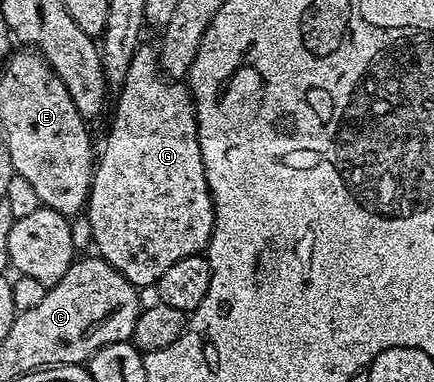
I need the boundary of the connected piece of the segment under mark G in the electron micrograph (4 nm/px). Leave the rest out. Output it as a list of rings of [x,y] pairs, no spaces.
[[[138,45],[131,64],[127,68],[127,76],[119,88],[121,94],[117,98],[117,111],[113,114],[113,123],[109,126],[109,135],[105,138],[105,147],[95,162],[93,171],[93,184],[89,188],[89,200],[87,203],[87,217],[93,229],[92,245],[97,246],[96,253],[105,261],[112,264],[120,274],[133,286],[144,288],[152,287],[179,260],[183,260],[192,254],[201,254],[208,247],[209,237],[213,231],[213,198],[209,194],[209,185],[203,168],[203,158],[199,152],[197,140],[197,117],[193,111],[193,96],[189,92],[188,85],[184,81],[174,80],[162,73],[161,65],[157,63],[157,51],[152,45]]]

